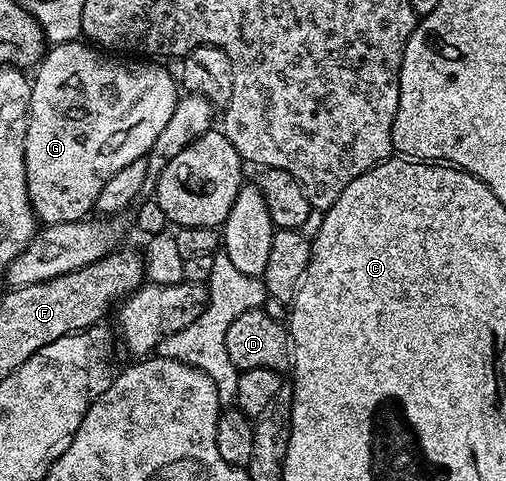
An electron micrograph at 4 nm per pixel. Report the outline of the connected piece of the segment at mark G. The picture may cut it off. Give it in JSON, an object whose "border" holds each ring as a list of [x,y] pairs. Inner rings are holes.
{"border":[[[77,39],[75,41],[67,41],[61,45],[52,45],[51,48],[45,52],[38,68],[35,70],[36,77],[32,81],[32,98],[30,99],[30,107],[28,108],[28,130],[26,131],[26,139],[24,140],[24,158],[26,159],[26,187],[28,188],[28,198],[32,204],[32,212],[36,214],[37,218],[44,225],[57,225],[58,223],[66,223],[67,221],[83,221],[89,216],[88,212],[93,212],[96,209],[96,200],[98,195],[102,195],[102,187],[106,187],[106,182],[110,180],[114,175],[118,175],[118,171],[122,171],[122,167],[126,167],[129,163],[144,159],[150,149],[152,148],[155,139],[162,132],[162,127],[165,127],[166,123],[170,120],[170,115],[173,115],[175,105],[178,100],[178,92],[176,93],[176,85],[178,89],[178,81],[175,76],[172,77],[163,69],[160,65],[151,65],[151,60],[148,59],[125,59],[120,55],[109,55],[107,52],[101,51],[99,48],[93,47],[91,44],[85,43],[83,40]]]}

